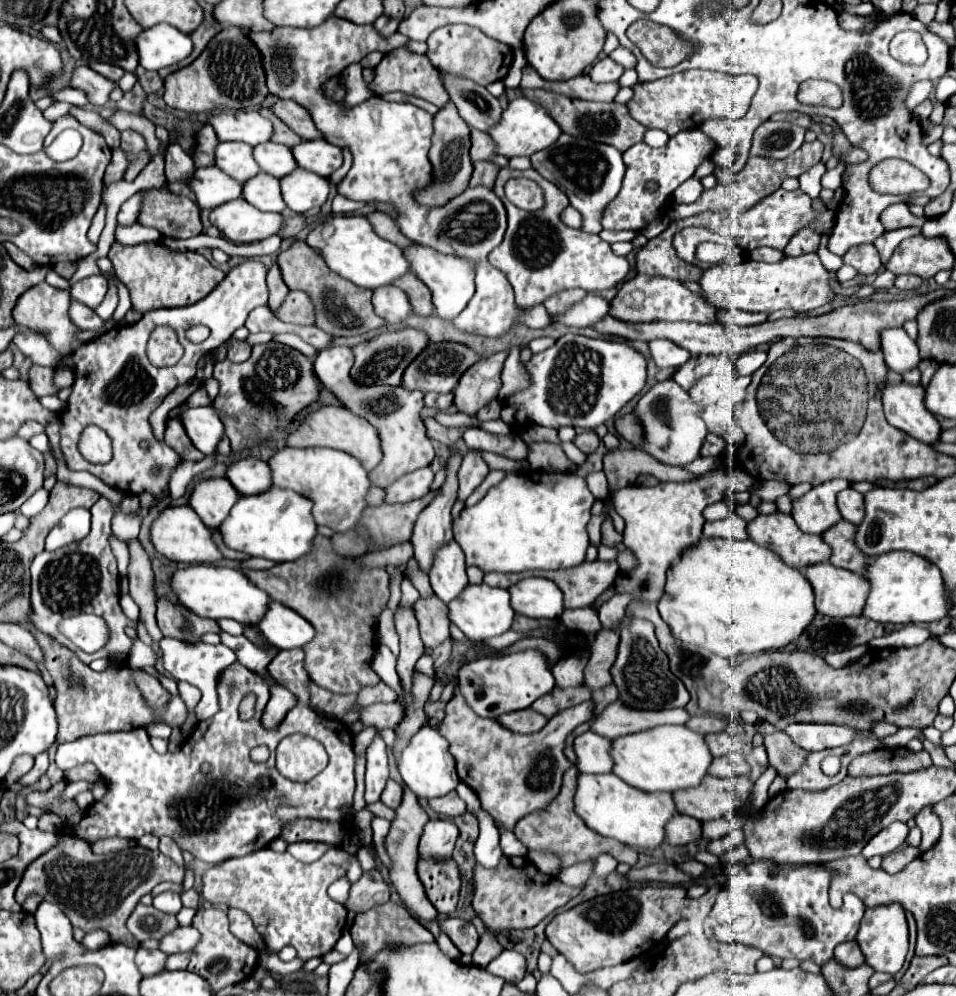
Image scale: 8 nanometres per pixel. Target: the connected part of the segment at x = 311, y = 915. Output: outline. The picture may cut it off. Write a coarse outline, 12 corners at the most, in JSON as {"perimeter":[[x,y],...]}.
{"perimeter":[[261,849],[203,873],[201,897],[245,911],[273,953],[329,953],[347,911],[327,887],[351,853]]}

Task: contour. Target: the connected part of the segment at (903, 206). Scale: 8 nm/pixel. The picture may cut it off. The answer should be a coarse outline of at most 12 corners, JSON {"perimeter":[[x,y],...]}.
{"perimeter":[[906,203],[881,213],[885,229],[921,228],[927,217],[913,215]]}

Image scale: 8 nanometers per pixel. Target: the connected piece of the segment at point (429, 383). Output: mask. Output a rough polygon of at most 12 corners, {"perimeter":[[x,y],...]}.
{"perimeter":[[457,341],[429,343],[403,387],[451,393],[481,355]]}

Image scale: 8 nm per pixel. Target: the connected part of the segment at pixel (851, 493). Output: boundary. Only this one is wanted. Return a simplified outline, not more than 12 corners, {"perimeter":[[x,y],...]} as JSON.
{"perimeter":[[851,487],[837,495],[843,519],[865,519],[865,495]]}

